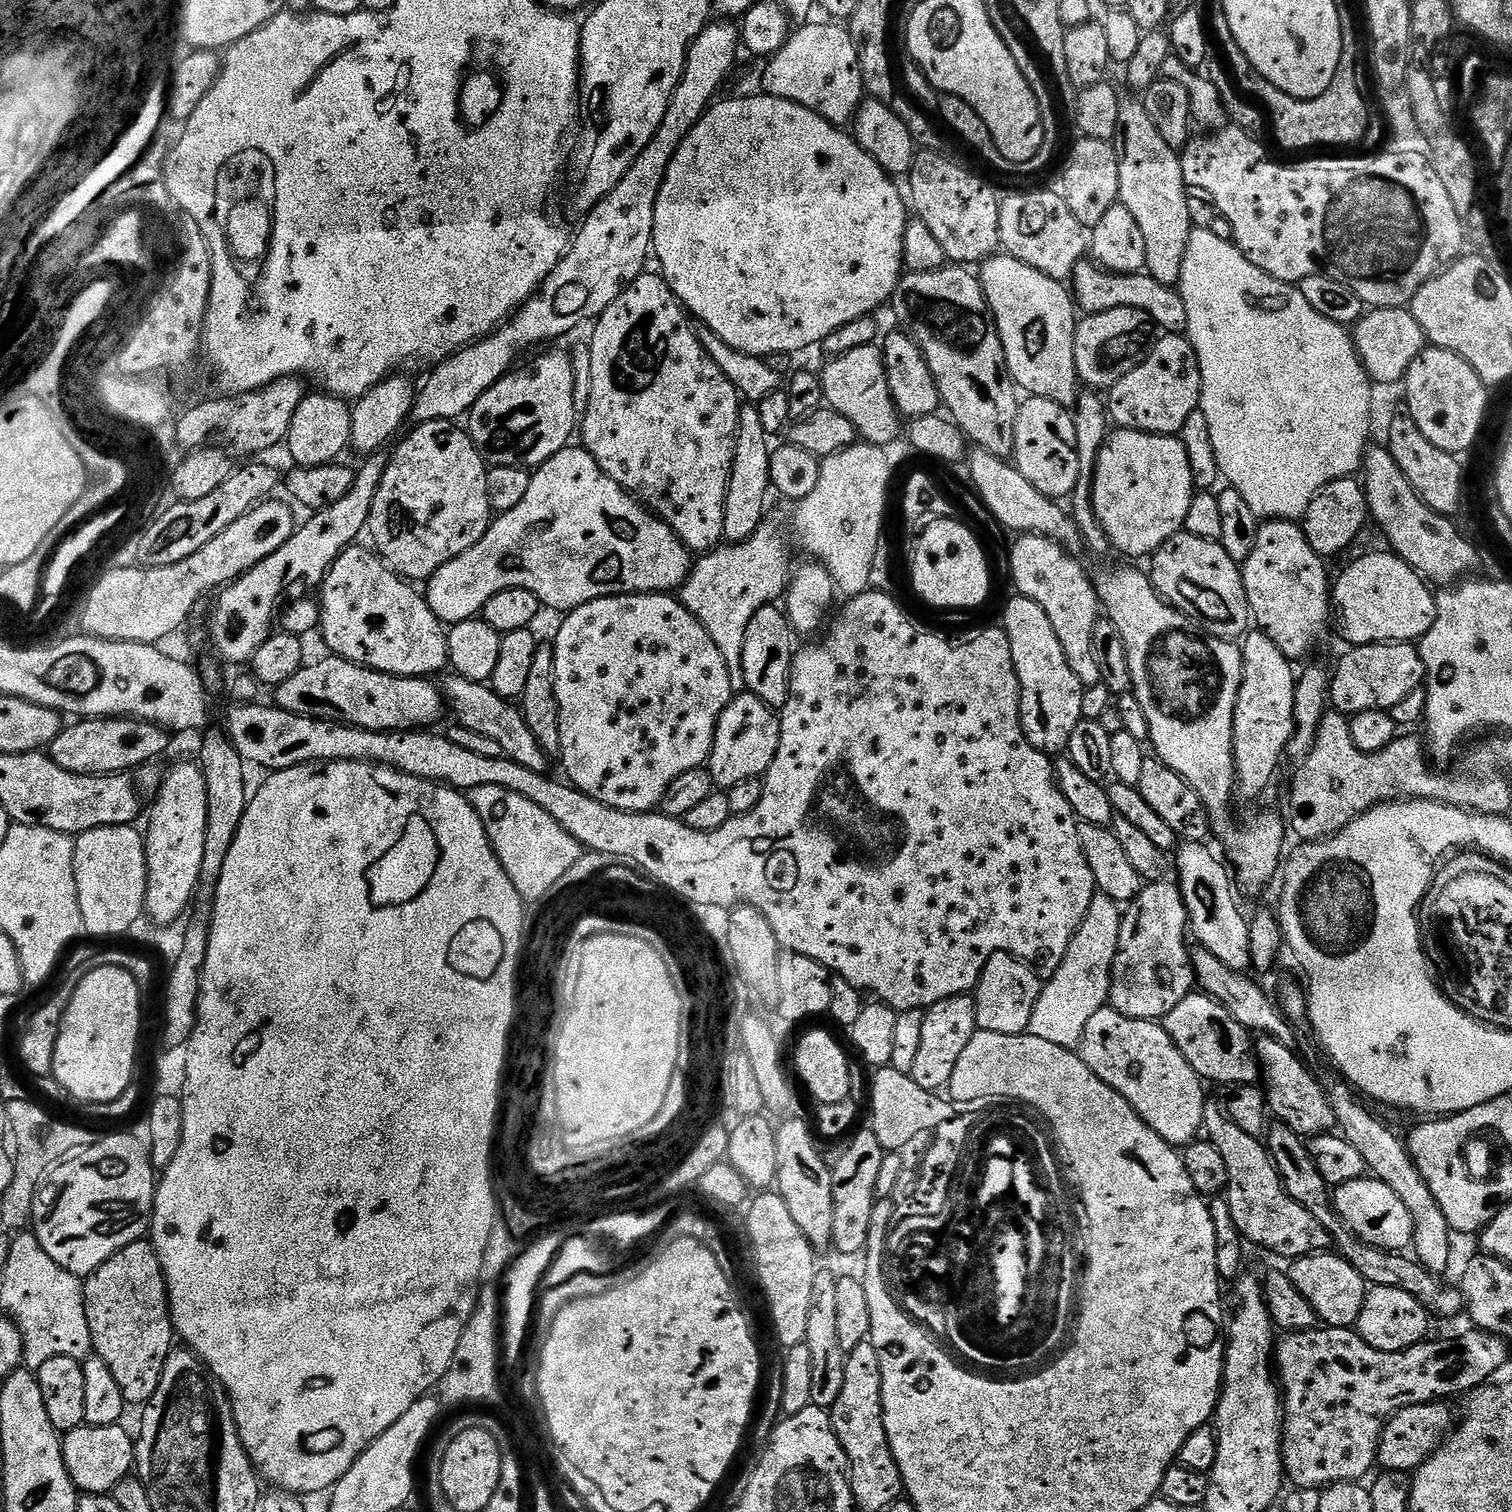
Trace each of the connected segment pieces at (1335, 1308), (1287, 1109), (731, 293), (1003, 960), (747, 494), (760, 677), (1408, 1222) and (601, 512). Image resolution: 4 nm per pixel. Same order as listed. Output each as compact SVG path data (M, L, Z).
M1335 1251L1314 1252L1310 1256L1300 1256L1291 1261L1286 1268L1290 1282L1314 1306L1317 1321L1329 1328L1352 1328L1358 1322L1358 1314L1362 1314L1362 1302L1366 1285L1362 1274L1350 1266L1350 1262Z
M1261 1035L1255 1041L1256 1062L1260 1065L1262 1087L1266 1093L1269 1113L1279 1123L1290 1126L1305 1138L1322 1136L1336 1128L1334 1110L1330 1110L1325 1085L1316 1081L1316 1076L1296 1057L1296 1048L1288 1048L1273 1036Z
M767 94L744 96L741 100L724 100L712 107L696 123L694 130L678 146L678 154L666 170L666 178L660 187L654 210L654 234L652 252L654 260L660 263L659 275L680 299L681 304L699 323L706 325L726 346L742 350L751 356L767 358L775 352L799 354L803 348L823 345L824 340L842 326L863 316L872 316L880 303L891 301L893 292L900 285L904 268L904 239L910 219L910 208L905 193L895 179L888 175L878 162L856 140L855 135L846 133L837 125L826 122L814 110L798 106L793 100L774 98Z
M995 952L990 962L986 962L974 989L977 1029L990 1034L1025 1035L1030 1018L1034 1018L1034 1006L1038 1006L1041 987L1040 977L1029 964L1008 952Z
M743 403L739 410L734 458L724 499L724 540L729 544L746 542L765 523L764 511L768 508L768 492L773 491L770 478L772 446L769 433L762 425L760 409L753 403Z
M770 603L754 618L750 618L750 626L746 626L746 638L742 641L742 674L744 687L753 692L766 706L779 710L786 706L790 694L790 678L792 677L792 658L794 633L788 621L788 613L783 607Z
M1361 1178L1339 1185L1334 1192L1336 1213L1346 1222L1346 1226L1362 1242L1385 1252L1404 1252L1411 1249L1414 1222L1410 1210L1402 1203L1402 1198L1386 1186L1386 1182L1375 1178Z
M569 446L558 454L554 454L554 458L550 458L545 464L541 464L539 468L532 472L530 490L526 490L526 498L522 498L522 502L518 502L518 506L514 506L514 510L499 513L488 525L486 534L479 542L474 546L470 546L470 550L458 554L458 558L446 562L427 580L426 588L428 588L428 592L426 591L426 599L430 610L434 610L434 614L445 626L479 617L484 611L484 604L490 602L490 598L494 598L494 594L502 594L502 590L514 590L515 588L530 590L530 594L537 596L545 609L553 608L554 611L560 612L559 614L567 614L603 596L675 593L683 584L684 579L688 577L693 563L693 557L688 549L676 537L674 530L665 520L661 520L659 516L645 508L635 496L625 492L622 486L618 486L618 482L614 482L609 478L598 466L598 462L594 462L594 458L589 454L587 448Z

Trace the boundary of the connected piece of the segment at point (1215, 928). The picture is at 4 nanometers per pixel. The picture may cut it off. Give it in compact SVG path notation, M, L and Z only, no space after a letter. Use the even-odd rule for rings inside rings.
M1184 842L1177 847L1174 853L1174 880L1180 889L1188 911L1188 926L1199 947L1214 954L1214 958L1218 958L1218 962L1226 962L1226 966L1230 966L1230 970L1247 973L1252 968L1250 930L1248 929L1250 920L1247 915L1244 917L1240 913L1240 908L1236 905L1237 893L1234 891L1234 880L1230 875L1229 865L1221 857L1220 861L1208 847L1207 843L1190 844Z

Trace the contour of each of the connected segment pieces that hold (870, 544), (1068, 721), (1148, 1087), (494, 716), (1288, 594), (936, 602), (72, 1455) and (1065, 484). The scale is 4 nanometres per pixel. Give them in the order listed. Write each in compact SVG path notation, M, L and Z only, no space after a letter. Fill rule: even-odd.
M857 442L833 456L825 456L820 462L818 486L804 500L795 505L796 513L792 524L800 544L808 548L813 561L819 562L832 575L835 587L845 592L845 597L861 596L870 588L870 566L874 562L874 550L882 539L884 528L884 507L888 504L888 483L892 480L892 468L888 456L878 444Z
M1019 594L1004 608L1002 627L1006 638L1010 638L1010 650L1014 654L1014 670L1020 683L1020 721L1026 738L1039 752L1060 754L1067 749L1070 734L1074 734L1074 726L1084 719L1082 714L1082 694L1085 686L1078 682L1074 670L1066 662L1066 653L1062 650L1062 642L1058 642L1058 634L1054 634L1054 626L1050 626L1050 618L1046 618L1046 610L1038 606L1030 598Z
M1106 1006L1098 1010L1098 1014L1090 1018L1090 1022L1086 1022L1086 1030L1080 1039L1078 1055L1086 1062L1091 1072L1098 1078L1102 1078L1102 1082L1106 1082L1106 1086L1122 1094L1122 1098L1130 1102L1130 1106L1142 1118L1142 1122L1146 1122L1146 1126L1150 1126L1150 1130L1154 1130L1154 1134L1161 1136L1167 1144L1187 1146L1201 1135L1206 1103L1205 1081L1201 1080L1194 1066L1190 1066L1190 1062L1182 1058L1182 1050L1174 1046L1170 1034L1159 1023L1126 1018L1115 1012L1111 1006Z
M455 674L443 677L442 691L447 707L456 715L455 723L466 730L474 730L474 734L486 734L486 738L498 742L508 759L518 762L518 766L526 766L526 770L547 773L550 758L538 746L534 734L530 734L530 726L526 726L526 718L519 707L511 700L504 700L487 683L479 684Z
M1265 520L1258 530L1258 542L1254 542L1254 550L1250 550L1250 558L1244 561L1244 589L1248 604L1252 607L1252 620L1259 631L1265 632L1286 654L1288 659L1299 662L1308 656L1324 640L1328 632L1328 616L1330 620L1330 576L1324 569L1325 557L1318 555L1306 542L1306 534L1299 523L1291 520Z
M956 518L933 519L919 533L920 541L912 556L912 584L917 594L936 608L976 608L987 602L988 591L992 588L988 556L980 540L959 522Z
M81 1426L63 1437L64 1461L70 1478L77 1489L84 1494L108 1494L122 1482L136 1463L136 1445L133 1433L128 1433L124 1426Z
M1028 396L1018 410L1018 422L1014 426L1014 467L1020 471L1022 478L1051 500L1064 502L1071 497L1078 486L1078 446L1074 418L1069 409L1058 406L1046 398Z

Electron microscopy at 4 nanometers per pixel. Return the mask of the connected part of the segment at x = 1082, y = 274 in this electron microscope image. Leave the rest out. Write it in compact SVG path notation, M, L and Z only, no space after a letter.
M1091 259L1079 260L1074 266L1070 277L1070 291L1074 303L1081 313L1105 312L1119 308L1133 308L1142 310L1152 319L1157 329L1168 334L1184 334L1188 330L1186 318L1186 302L1182 302L1179 291L1173 285L1158 282L1144 272L1122 274L1121 272L1107 272Z

